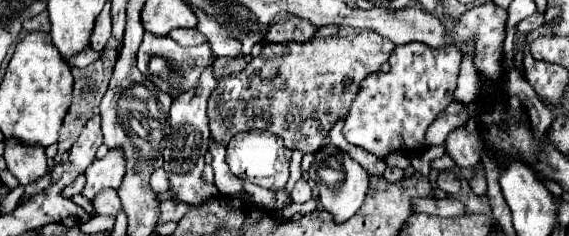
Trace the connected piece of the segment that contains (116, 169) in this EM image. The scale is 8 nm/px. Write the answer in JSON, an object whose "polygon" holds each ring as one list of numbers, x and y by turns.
{"polygon":[[119,147,109,149,109,153,103,159,95,159,87,171,87,183,83,189,83,195,91,201,101,189,119,189,121,179,125,175,125,155]]}

